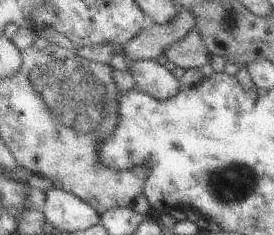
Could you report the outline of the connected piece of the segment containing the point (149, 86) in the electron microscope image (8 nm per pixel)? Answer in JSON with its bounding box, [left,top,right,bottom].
[129,60,183,100]

